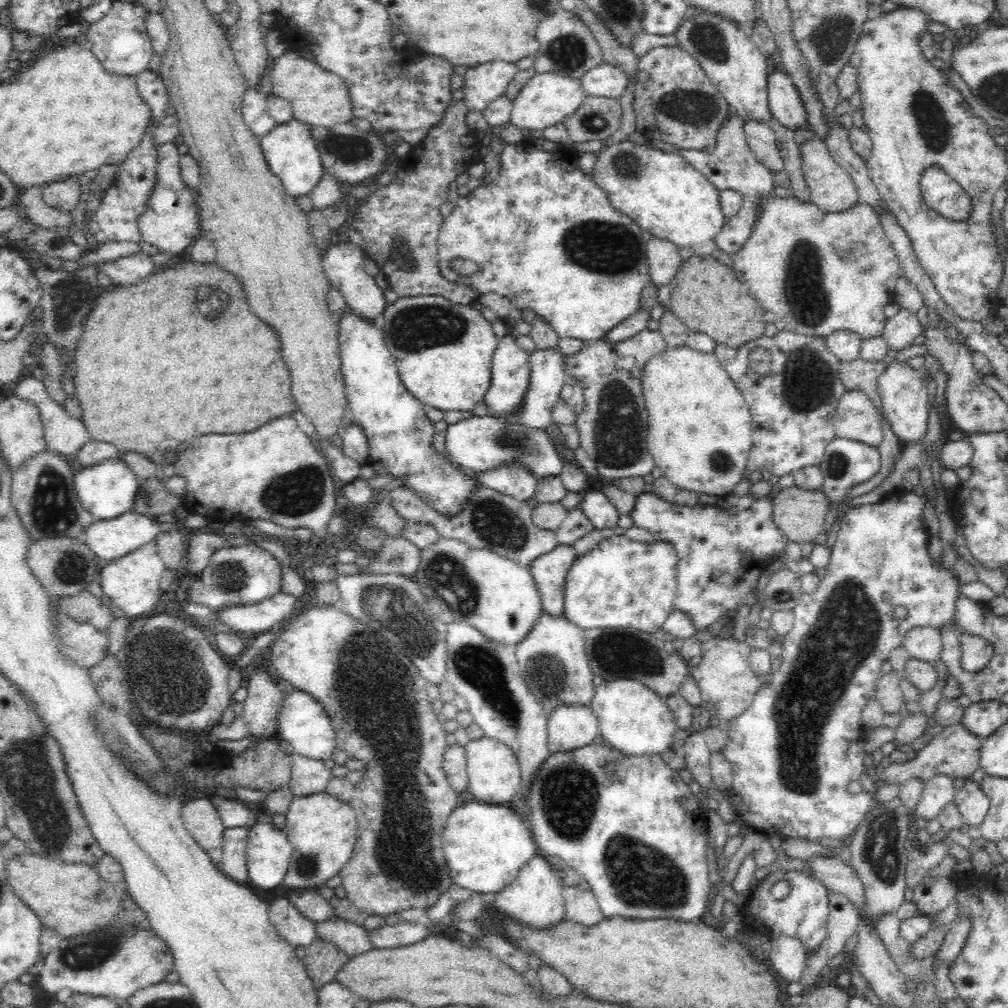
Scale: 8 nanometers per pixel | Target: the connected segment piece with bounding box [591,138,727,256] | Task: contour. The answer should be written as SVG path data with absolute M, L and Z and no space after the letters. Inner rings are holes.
M628 138L596 153L591 177L604 190L614 210L630 216L654 237L669 240L679 247L690 248L700 256L711 256L717 249L716 235L727 221L720 206L719 190L678 153L654 149L650 143L638 145Z

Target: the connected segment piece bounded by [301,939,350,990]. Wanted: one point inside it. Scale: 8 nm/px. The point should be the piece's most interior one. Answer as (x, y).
(322, 961)

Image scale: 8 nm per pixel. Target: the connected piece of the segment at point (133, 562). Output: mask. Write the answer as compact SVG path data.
M150 541L126 556L109 561L102 568L98 582L104 592L104 599L112 608L124 612L129 618L150 615L163 597L158 586L164 569L165 564L158 554L156 543Z

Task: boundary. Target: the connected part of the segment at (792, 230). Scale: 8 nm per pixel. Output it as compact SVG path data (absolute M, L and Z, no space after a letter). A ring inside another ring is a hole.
M766 194L760 200L758 206L758 218L754 220L752 232L748 236L748 240L744 242L744 246L733 253L734 266L732 270L736 272L736 276L748 284L748 290L754 294L754 298L762 304L764 310L772 310L777 319L784 322L786 329L798 334L805 334L809 337L825 337L827 334L837 330L849 330L860 336L860 338L874 338L883 334L883 330L887 321L883 308L886 304L890 304L895 300L895 286L898 279L903 276L903 270L900 267L900 261L896 251L893 249L892 243L885 235L885 230L881 225L878 213L866 203L858 202L840 212L826 212L818 208L814 203L801 201L799 198L778 197L773 194Z

